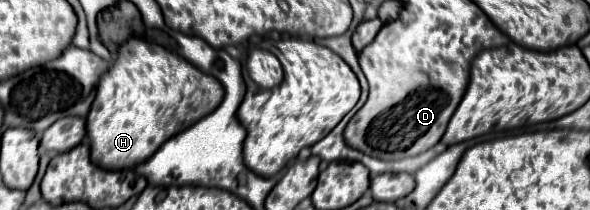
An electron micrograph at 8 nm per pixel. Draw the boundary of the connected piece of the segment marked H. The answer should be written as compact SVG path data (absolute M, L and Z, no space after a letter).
M129 39L119 47L117 61L105 71L99 81L95 101L87 115L87 137L91 139L91 161L101 169L127 169L147 161L169 137L181 129L189 129L195 121L213 111L223 99L223 85L185 61L165 47L157 45L157 51L143 39Z

